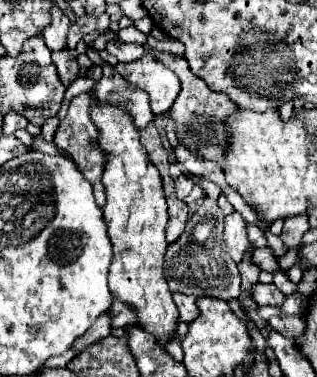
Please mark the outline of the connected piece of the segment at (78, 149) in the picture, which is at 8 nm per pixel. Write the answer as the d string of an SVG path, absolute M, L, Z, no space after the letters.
M88 92L78 94L76 98L72 98L70 108L68 108L68 114L66 114L64 120L60 120L60 126L58 126L56 134L54 134L54 144L66 154L66 158L70 158L78 166L78 170L82 172L82 176L92 184L96 204L102 208L106 204L106 196L104 196L104 186L100 182L100 176L104 172L106 154L98 146L98 128L92 124L90 114L88 114L90 104L92 104L92 96Z

